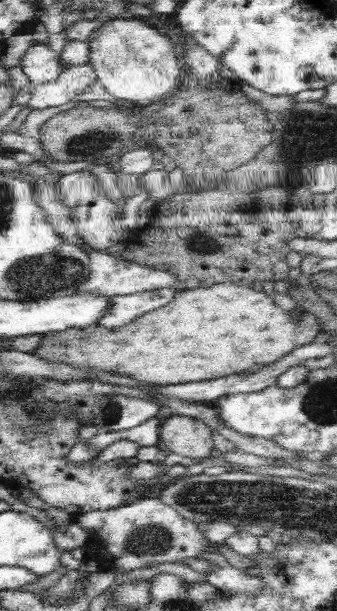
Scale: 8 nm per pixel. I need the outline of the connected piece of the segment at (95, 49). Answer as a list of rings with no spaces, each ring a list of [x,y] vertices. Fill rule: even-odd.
[[[118,16],[108,19],[91,32],[87,45],[90,52],[87,60],[90,69],[94,71],[97,81],[102,84],[104,90],[118,101],[148,104],[150,100],[162,99],[170,93],[170,90],[174,90],[178,86],[180,77],[183,75],[182,70],[179,72],[176,67],[180,54],[174,53],[173,45],[167,35],[136,18],[129,19]]]

